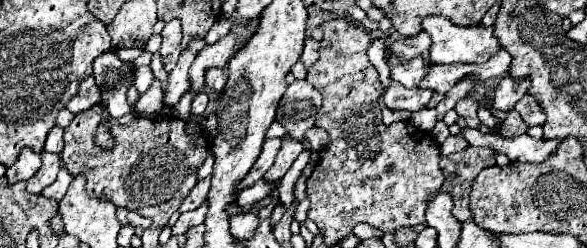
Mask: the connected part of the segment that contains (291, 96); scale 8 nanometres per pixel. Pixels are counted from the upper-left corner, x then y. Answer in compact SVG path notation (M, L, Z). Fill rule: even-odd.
M291 79L287 91L277 107L277 121L287 129L291 137L303 139L313 127L315 115L321 109L321 95L307 81Z

